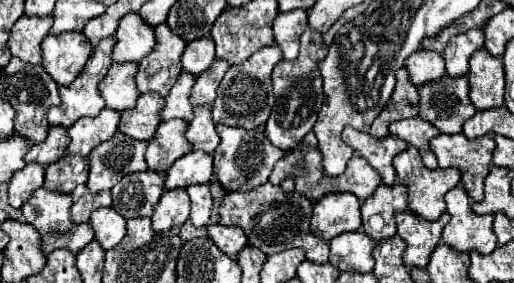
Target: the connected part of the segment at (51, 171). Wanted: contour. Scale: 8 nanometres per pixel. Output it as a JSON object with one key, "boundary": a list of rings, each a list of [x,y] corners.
{"boundary":[[[65,154],[57,162],[45,168],[45,184],[43,188],[51,192],[71,194],[75,186],[87,182],[87,158],[81,154]]]}

